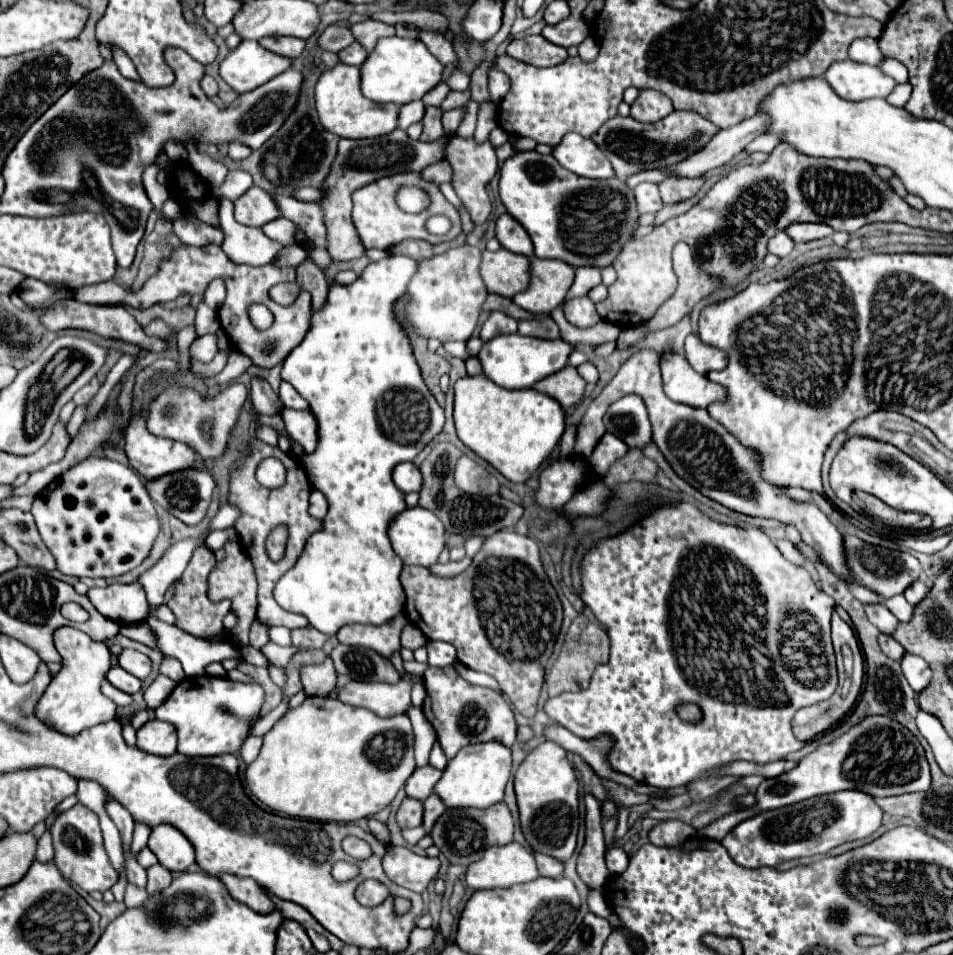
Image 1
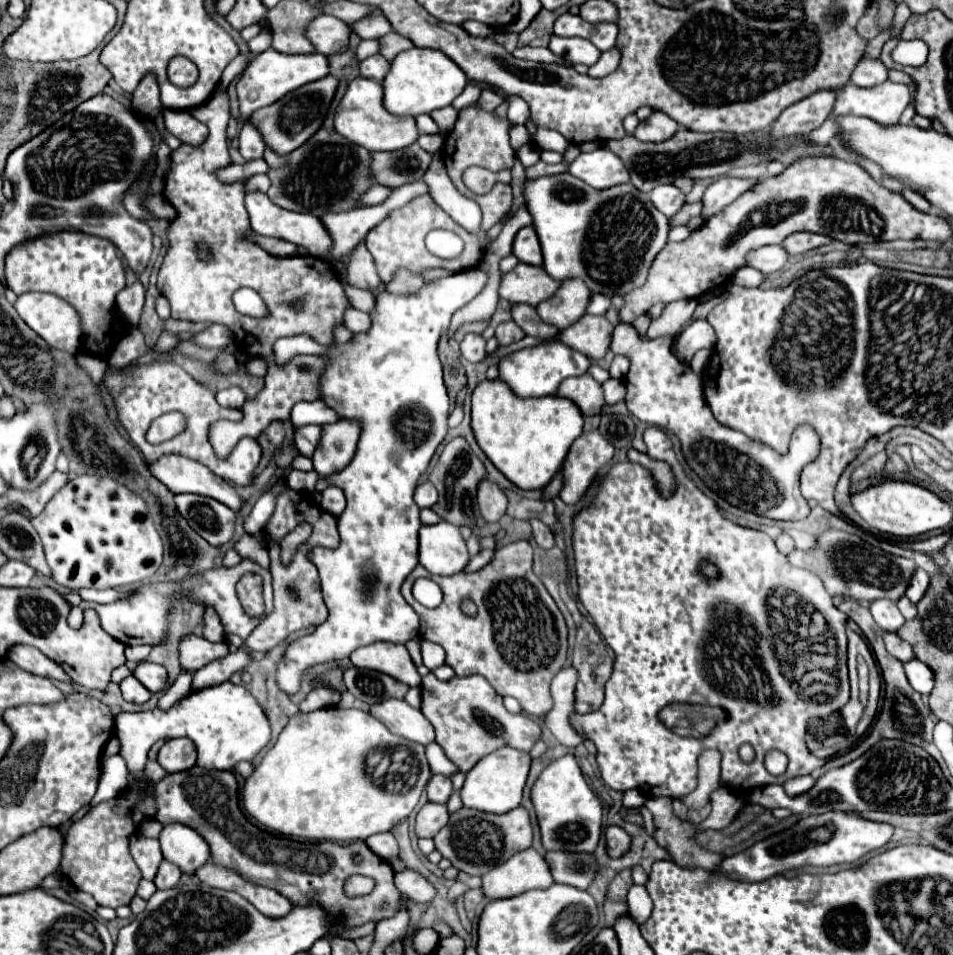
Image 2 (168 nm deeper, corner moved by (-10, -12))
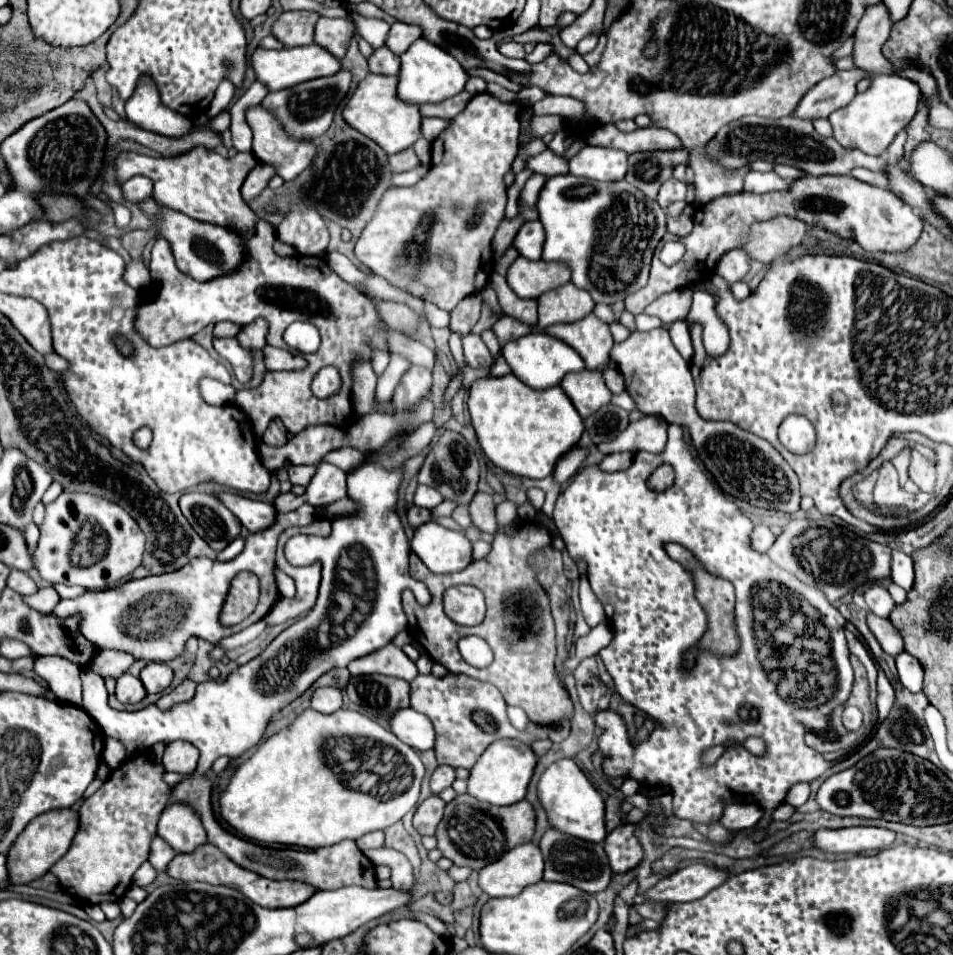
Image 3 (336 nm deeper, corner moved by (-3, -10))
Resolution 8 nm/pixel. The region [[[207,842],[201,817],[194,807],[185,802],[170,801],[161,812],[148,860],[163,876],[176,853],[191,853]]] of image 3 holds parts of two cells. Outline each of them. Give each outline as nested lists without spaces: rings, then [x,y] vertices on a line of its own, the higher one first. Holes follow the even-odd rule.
[[[180,801],[167,803],[156,832],[176,853],[191,853],[208,842],[201,817],[192,805]]]
[[[156,832],[151,841],[148,860],[160,876],[165,875],[167,865],[173,860],[175,854],[176,852],[172,850],[171,844],[165,842]]]

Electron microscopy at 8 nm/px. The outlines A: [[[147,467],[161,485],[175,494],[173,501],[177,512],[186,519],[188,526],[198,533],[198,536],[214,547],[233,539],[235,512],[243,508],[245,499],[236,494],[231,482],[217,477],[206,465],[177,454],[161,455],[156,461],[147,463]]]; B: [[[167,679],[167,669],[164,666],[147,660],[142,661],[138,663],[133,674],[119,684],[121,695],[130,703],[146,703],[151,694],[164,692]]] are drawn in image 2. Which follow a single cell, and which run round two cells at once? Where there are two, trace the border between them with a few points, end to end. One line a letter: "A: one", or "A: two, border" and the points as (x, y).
A: two, border (175, 494), (194, 493), (210, 496), (227, 505), (234, 512)
B: two, border (133, 673), (141, 683), (151, 693)

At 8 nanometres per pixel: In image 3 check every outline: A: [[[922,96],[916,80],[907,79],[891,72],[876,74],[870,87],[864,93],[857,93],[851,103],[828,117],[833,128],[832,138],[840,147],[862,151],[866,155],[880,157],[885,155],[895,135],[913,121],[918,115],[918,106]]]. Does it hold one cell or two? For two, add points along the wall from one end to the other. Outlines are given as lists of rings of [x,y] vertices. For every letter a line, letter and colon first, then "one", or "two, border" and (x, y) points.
A: one

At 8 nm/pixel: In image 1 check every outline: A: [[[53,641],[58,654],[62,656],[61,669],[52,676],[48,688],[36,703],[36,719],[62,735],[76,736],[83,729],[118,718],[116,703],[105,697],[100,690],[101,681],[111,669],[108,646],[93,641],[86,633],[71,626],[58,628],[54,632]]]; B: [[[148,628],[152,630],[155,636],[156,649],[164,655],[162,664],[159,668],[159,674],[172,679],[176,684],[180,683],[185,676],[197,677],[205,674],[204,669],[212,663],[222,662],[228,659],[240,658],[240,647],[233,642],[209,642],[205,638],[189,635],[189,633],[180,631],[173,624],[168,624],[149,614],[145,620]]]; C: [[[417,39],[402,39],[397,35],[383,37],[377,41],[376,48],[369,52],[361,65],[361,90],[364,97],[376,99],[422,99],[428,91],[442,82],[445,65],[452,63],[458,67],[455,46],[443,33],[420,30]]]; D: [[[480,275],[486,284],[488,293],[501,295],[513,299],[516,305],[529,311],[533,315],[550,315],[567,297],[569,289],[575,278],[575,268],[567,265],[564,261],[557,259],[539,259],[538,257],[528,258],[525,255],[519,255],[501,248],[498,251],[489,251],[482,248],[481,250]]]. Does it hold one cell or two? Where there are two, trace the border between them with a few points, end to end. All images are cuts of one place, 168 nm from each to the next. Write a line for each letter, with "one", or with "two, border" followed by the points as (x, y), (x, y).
A: one
B: two, border (164, 656), (173, 656), (181, 665), (185, 675)
C: two, border (417, 39), (430, 52), (444, 66)
D: two, border (531, 258), (528, 285), (522, 292), (518, 292), (511, 298)

